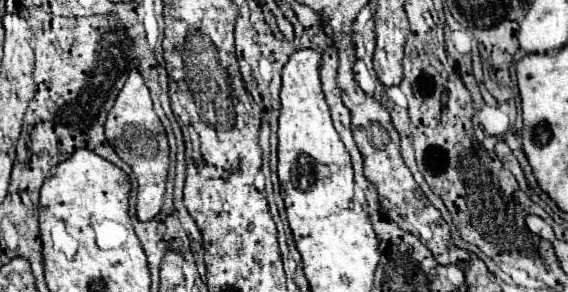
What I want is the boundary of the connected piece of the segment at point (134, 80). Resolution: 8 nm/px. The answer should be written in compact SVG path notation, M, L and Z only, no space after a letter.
M130 70L128 80L112 106L104 128L106 128L106 138L108 138L110 146L136 174L136 180L138 180L138 204L136 204L138 218L142 222L152 220L162 208L170 160L168 160L168 140L166 140L164 126L152 108L152 98L150 98L148 86L144 84L144 78L138 70Z

